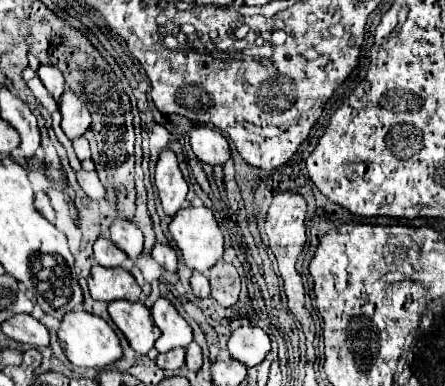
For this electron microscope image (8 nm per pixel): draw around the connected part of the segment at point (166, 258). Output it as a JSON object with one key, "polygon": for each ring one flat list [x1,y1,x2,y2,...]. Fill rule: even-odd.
{"polygon":[[156,244,154,250,152,250,152,258,154,258,166,272,176,272,178,256,176,256,176,250,170,248,168,244]]}

